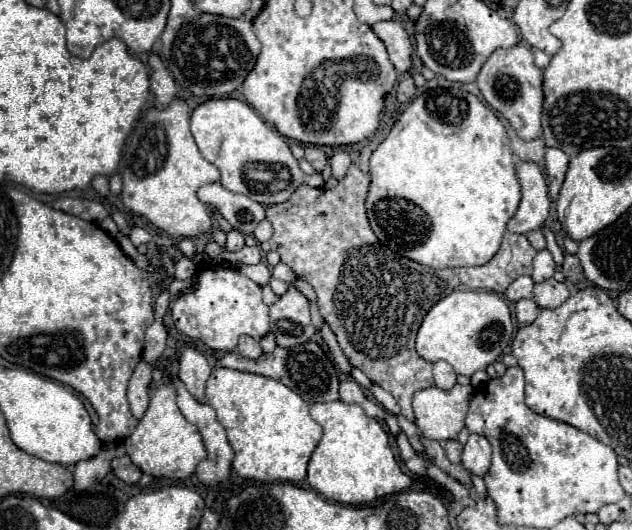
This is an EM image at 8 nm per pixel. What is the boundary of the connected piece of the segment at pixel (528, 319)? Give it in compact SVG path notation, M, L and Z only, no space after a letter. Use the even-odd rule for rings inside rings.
M520 299L516 303L516 319L518 319L518 327L530 325L534 319L538 317L538 305L532 299Z

